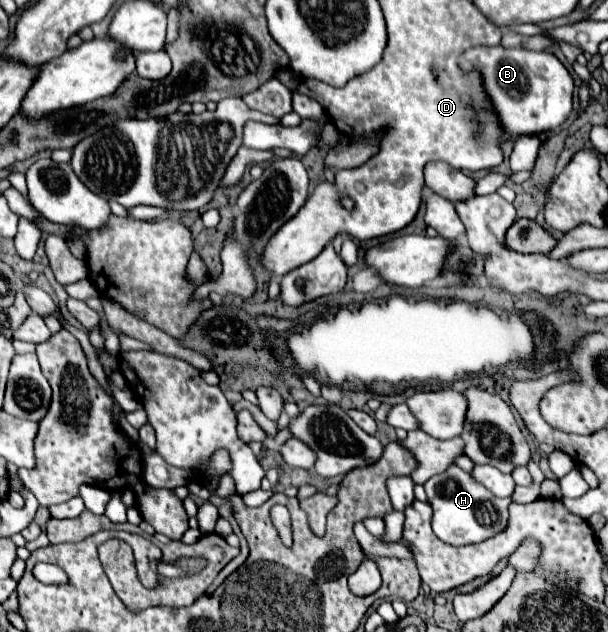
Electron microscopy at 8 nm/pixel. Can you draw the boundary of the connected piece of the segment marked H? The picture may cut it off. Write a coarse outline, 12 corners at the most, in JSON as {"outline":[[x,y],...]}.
{"outline":[[449,466],[425,482],[445,544],[497,536],[511,498]]}

